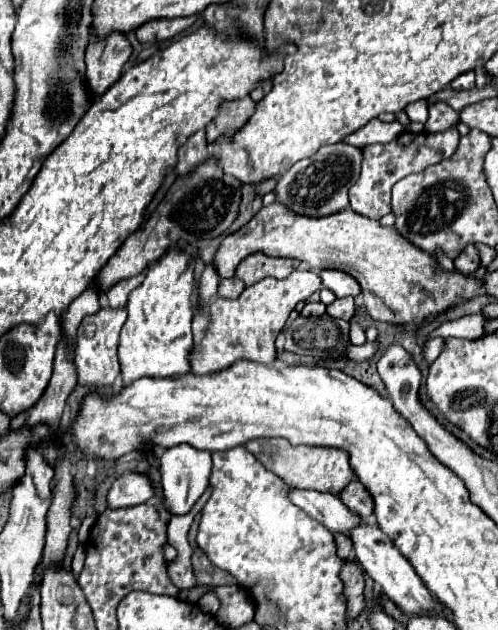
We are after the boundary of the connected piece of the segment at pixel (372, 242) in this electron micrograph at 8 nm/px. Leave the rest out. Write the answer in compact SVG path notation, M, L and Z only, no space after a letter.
M281 203L263 207L241 231L223 239L215 255L219 277L233 277L239 261L255 251L271 257L299 259L309 269L339 269L349 273L361 285L365 311L377 321L395 325L421 325L425 317L445 311L459 295L473 299L477 289L481 289L481 279L473 275L465 277L459 271L439 271L429 253L413 247L393 227L381 227L379 221L361 217L349 207L339 211L339 215L331 215L331 219L299 219L299 215L293 217Z

